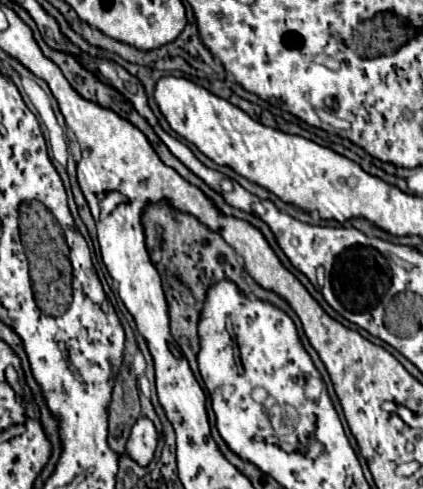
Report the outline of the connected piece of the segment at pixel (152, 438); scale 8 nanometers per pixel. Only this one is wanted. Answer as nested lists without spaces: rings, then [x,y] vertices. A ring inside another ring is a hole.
[[[140,417],[131,429],[124,454],[140,466],[147,466],[153,458],[157,443],[158,433],[154,424],[148,418]]]

